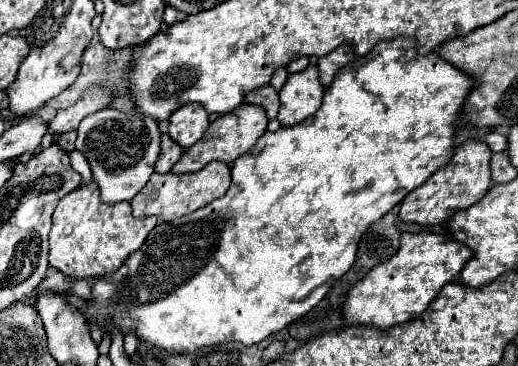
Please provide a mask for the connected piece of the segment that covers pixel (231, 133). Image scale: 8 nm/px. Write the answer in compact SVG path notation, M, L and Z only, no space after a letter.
M241 104L233 112L223 114L215 122L211 122L211 126L205 132L205 136L197 144L193 144L193 148L183 152L181 160L173 166L173 172L175 174L197 172L197 170L205 168L213 160L219 160L219 162L225 162L225 164L233 164L239 156L243 156L245 152L249 152L255 146L255 142L259 140L259 136L263 136L265 130L267 130L265 110L257 108L255 104Z

